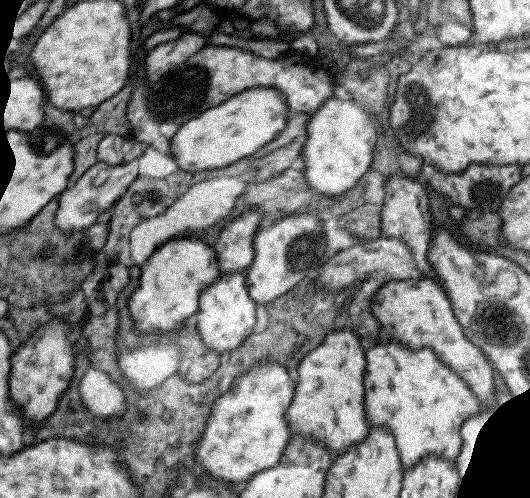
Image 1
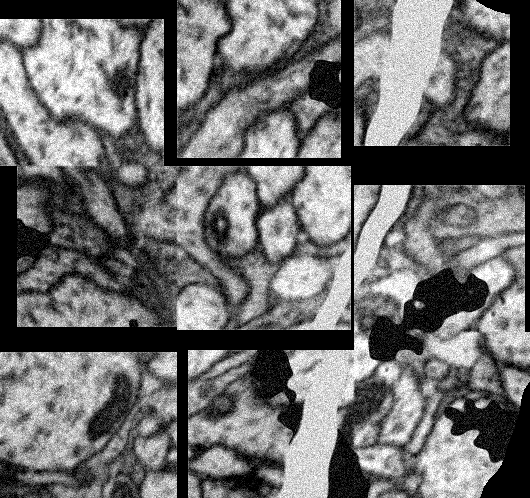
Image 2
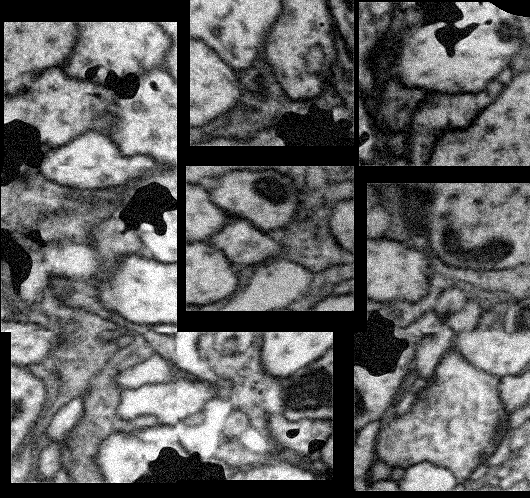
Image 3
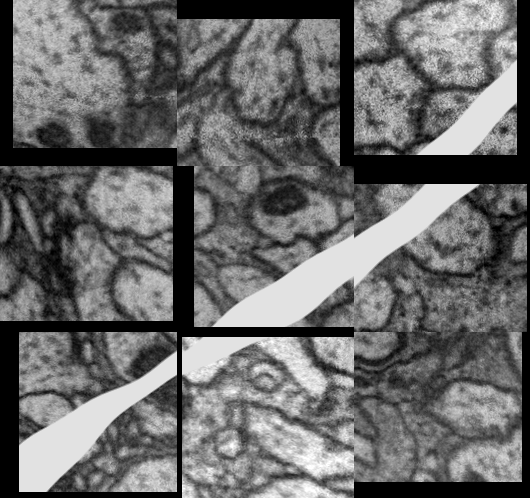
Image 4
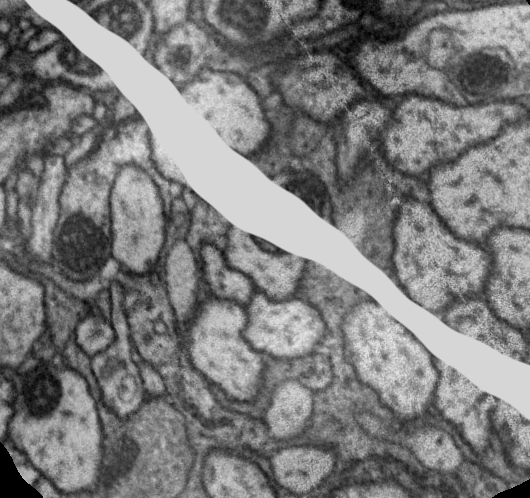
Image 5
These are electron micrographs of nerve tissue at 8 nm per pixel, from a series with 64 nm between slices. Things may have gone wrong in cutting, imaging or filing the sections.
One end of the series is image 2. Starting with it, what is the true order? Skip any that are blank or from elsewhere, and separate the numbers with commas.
2, 3, 4, 1, 5

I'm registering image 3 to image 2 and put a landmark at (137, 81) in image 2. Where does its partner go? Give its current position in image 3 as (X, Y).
(202, 45)

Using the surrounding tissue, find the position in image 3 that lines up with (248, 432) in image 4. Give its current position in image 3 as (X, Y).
(220, 401)

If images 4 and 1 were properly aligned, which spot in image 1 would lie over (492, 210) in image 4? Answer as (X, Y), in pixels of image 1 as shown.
(249, 491)

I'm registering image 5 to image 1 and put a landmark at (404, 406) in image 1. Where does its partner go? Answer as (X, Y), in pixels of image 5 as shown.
(498, 205)

